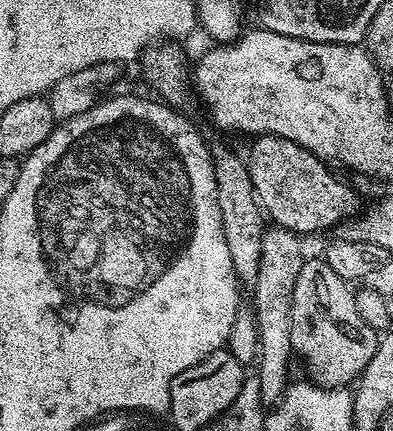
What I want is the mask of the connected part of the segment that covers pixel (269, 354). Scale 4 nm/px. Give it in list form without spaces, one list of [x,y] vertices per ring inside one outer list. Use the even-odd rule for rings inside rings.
[[[266,227],[261,240],[259,274],[251,286],[251,307],[258,330],[255,372],[262,382],[262,402],[265,406],[276,404],[291,380],[289,359],[295,356],[291,346],[291,294],[295,290],[295,278],[299,278],[299,270],[307,259],[306,253],[301,253],[301,240],[298,233],[289,232],[286,228]]]

